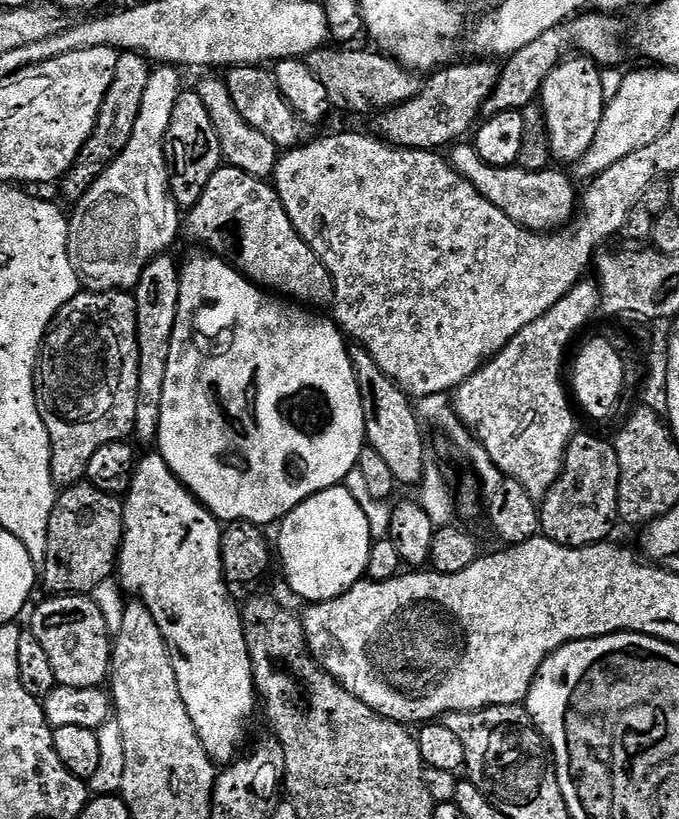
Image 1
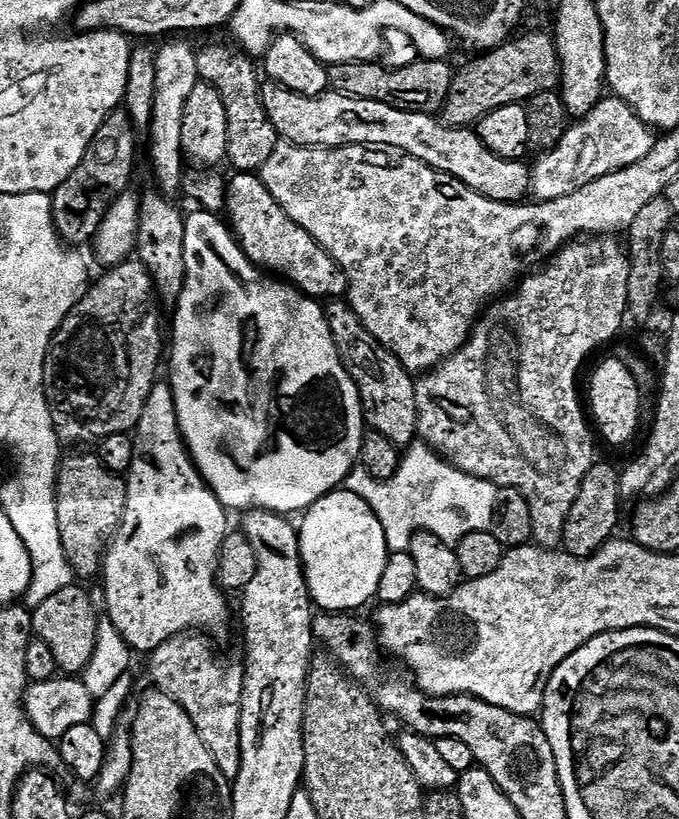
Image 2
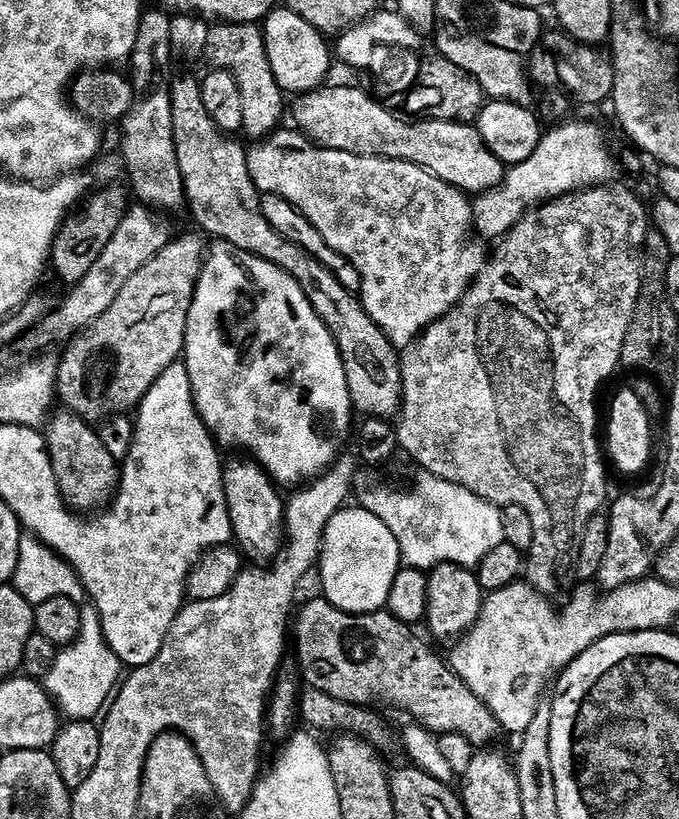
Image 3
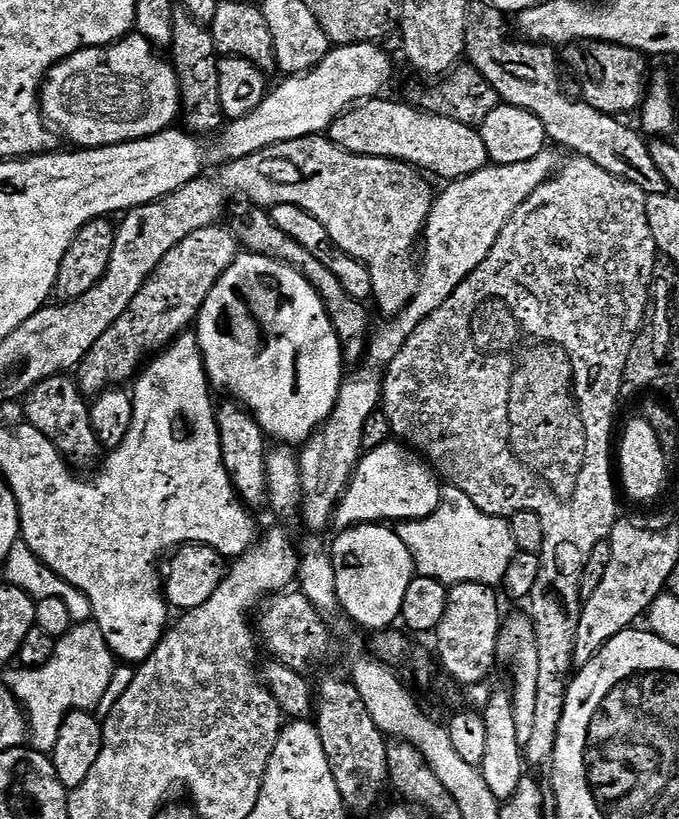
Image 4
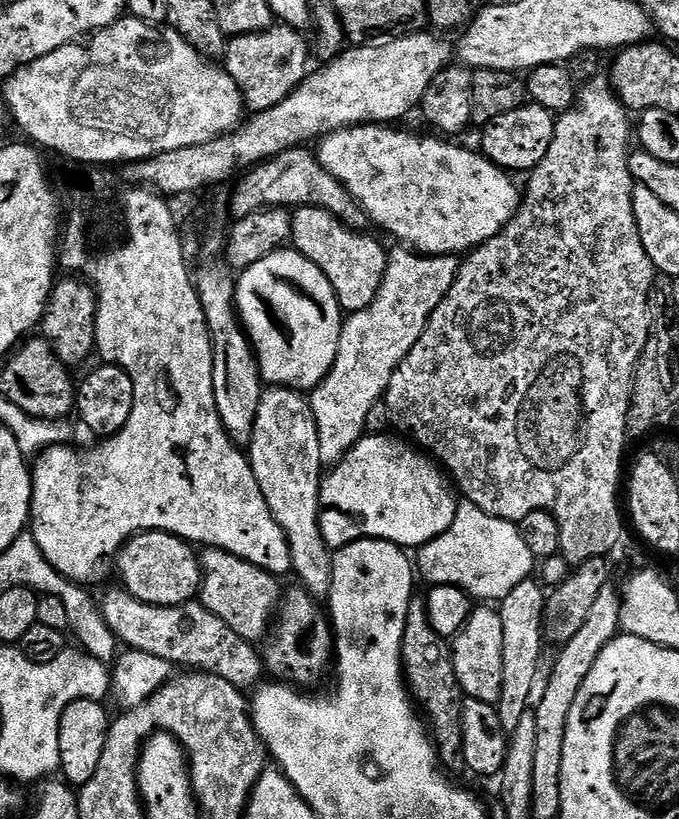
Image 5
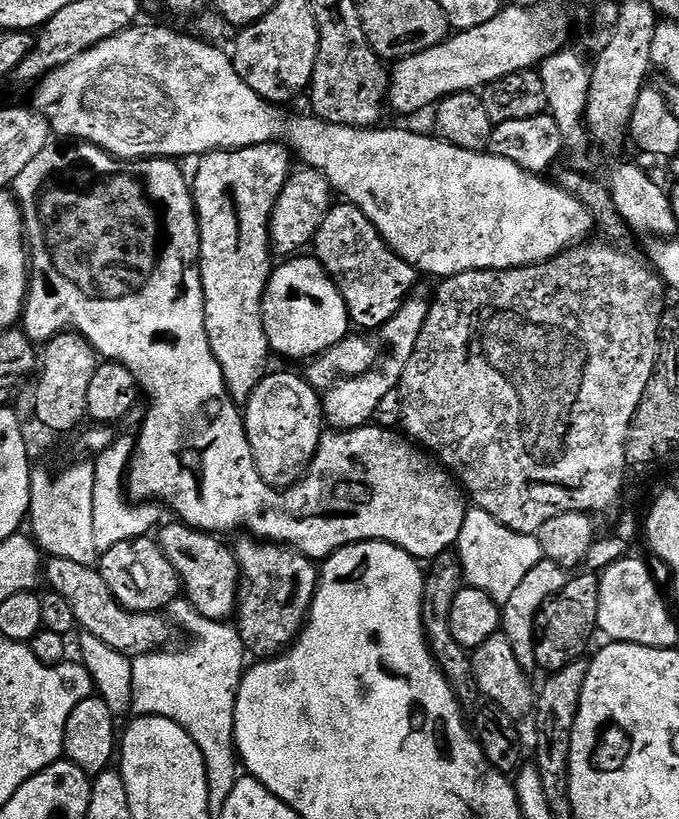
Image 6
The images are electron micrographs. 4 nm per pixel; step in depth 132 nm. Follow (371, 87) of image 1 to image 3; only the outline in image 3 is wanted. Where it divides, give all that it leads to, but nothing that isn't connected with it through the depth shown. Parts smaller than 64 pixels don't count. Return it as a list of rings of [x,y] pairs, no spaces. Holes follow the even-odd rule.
[[[433,55],[433,60],[425,59],[420,65],[416,84],[403,93],[404,112],[408,118],[422,120],[451,120],[462,124],[472,124],[480,116],[486,103],[482,86],[466,70],[454,66],[444,56]]]

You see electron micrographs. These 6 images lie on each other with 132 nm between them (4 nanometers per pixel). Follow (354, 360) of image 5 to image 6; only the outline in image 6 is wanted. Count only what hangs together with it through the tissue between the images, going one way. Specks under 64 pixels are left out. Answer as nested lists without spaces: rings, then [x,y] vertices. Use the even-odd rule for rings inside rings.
[[[427,295],[409,296],[398,310],[398,314],[394,314],[394,318],[390,318],[390,322],[386,322],[378,330],[378,336],[384,339],[383,347],[388,347],[388,357],[385,355],[371,372],[341,380],[323,393],[323,419],[329,429],[351,432],[353,428],[365,427],[372,420],[378,402],[390,391],[399,389],[404,367],[410,362],[410,354],[414,354],[414,346],[418,346],[422,326],[426,326],[429,307],[430,300]]]

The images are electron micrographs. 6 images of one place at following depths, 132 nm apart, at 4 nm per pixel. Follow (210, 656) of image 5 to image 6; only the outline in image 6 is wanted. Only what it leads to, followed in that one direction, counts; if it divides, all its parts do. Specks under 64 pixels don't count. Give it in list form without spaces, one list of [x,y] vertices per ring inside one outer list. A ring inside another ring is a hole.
[[[53,557],[45,565],[44,578],[46,582],[48,580],[47,585],[53,591],[66,598],[66,602],[73,608],[79,627],[91,636],[101,639],[106,645],[114,647],[119,653],[135,658],[167,645],[167,619],[161,613],[126,611],[112,598],[105,580],[93,565]]]

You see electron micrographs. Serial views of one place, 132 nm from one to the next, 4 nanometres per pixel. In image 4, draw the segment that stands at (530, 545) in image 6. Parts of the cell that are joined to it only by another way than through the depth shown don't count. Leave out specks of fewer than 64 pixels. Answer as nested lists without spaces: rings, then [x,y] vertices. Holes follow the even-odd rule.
[[[451,486],[445,487],[441,491],[438,510],[434,510],[434,514],[421,520],[405,520],[397,523],[394,531],[398,534],[398,538],[402,538],[406,550],[410,550],[415,571],[419,575],[441,580],[449,586],[462,582],[503,585],[506,566],[510,564],[510,558],[518,550],[505,517],[491,516],[478,510],[478,506],[474,506],[474,502],[470,502],[470,498],[466,494],[462,494],[462,490]]]

